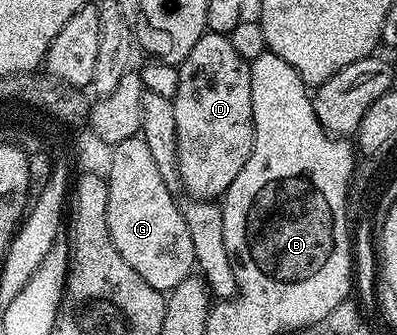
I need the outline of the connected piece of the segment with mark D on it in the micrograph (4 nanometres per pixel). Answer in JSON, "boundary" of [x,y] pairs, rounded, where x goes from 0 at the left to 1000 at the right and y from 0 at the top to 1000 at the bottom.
{"boundary":[[[569,99],[511,101],[486,152],[446,197],[451,245],[431,293],[446,364],[446,463],[458,549],[484,591],[559,591],[637,451],[637,272],[630,191],[587,143]]]}

